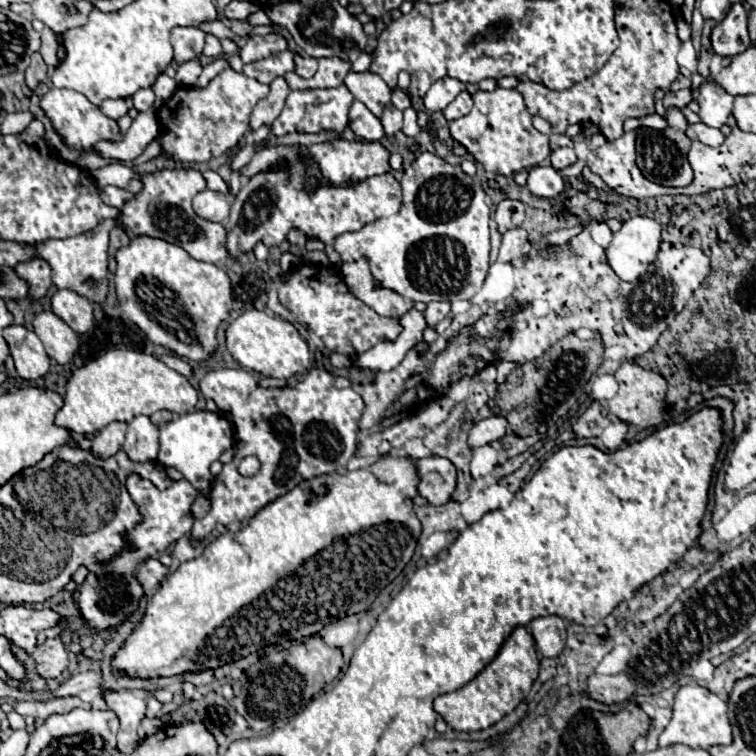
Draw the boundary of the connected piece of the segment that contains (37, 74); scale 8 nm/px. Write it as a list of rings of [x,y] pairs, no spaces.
[[[36,52],[32,54],[32,64],[26,70],[26,86],[30,90],[36,90],[36,86],[46,78],[46,64],[42,60],[42,56]]]

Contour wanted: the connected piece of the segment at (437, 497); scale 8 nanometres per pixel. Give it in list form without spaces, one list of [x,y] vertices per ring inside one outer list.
[[[428,456],[418,460],[418,494],[430,504],[440,506],[450,500],[450,494],[456,488],[456,468],[450,460],[440,456]]]

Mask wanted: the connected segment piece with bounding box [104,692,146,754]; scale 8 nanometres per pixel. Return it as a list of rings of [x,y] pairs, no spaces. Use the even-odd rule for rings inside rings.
[[[112,692],[104,696],[110,710],[120,718],[118,730],[118,750],[122,754],[130,754],[140,744],[138,726],[146,718],[146,700],[138,698],[132,692]]]

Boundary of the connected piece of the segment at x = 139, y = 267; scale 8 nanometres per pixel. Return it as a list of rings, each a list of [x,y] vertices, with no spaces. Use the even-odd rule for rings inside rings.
[[[132,238],[126,248],[120,248],[116,254],[116,294],[120,308],[126,316],[154,342],[170,348],[182,358],[206,360],[216,348],[216,330],[232,310],[232,286],[224,270],[214,264],[200,262],[192,258],[184,248],[158,240],[158,238]]]

